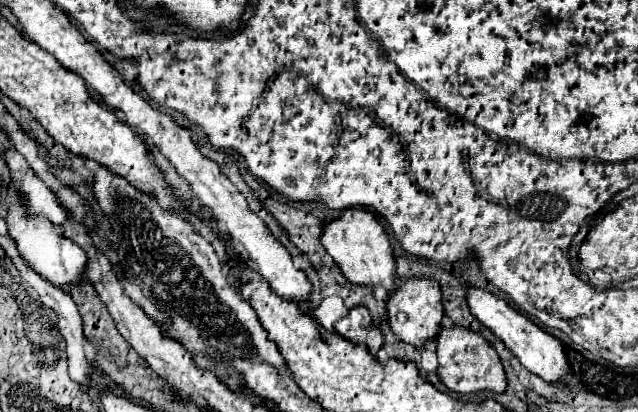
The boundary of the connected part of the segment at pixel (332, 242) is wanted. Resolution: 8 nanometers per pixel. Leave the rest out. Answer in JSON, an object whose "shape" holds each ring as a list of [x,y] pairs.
{"shape":[[[358,207],[346,209],[340,219],[324,227],[322,245],[348,281],[366,287],[382,285],[388,293],[396,289],[396,261],[394,261],[390,241],[382,225],[376,221],[376,217],[370,211]]]}

